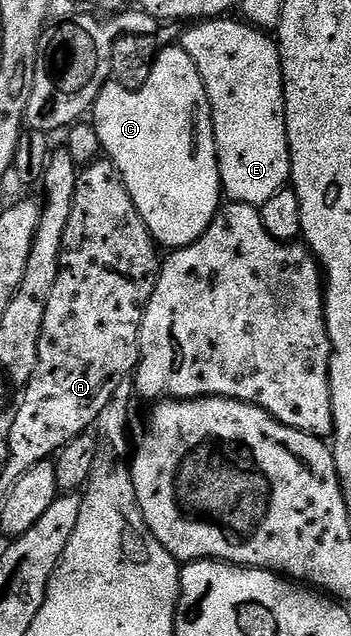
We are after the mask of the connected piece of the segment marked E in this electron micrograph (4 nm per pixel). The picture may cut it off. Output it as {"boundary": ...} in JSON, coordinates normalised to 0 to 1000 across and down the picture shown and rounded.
{"boundary":[[[632,25],[615,31],[573,31],[510,61],[516,77],[556,94],[578,138],[595,153],[595,168],[607,178],[607,206],[618,256],[638,310],[655,318],[689,318],[741,325],[783,308],[783,302],[826,291],[829,245],[818,220],[818,189],[812,187],[812,134],[801,112],[801,90],[789,68],[752,47],[709,39],[695,31],[661,35],[661,27]]]}

